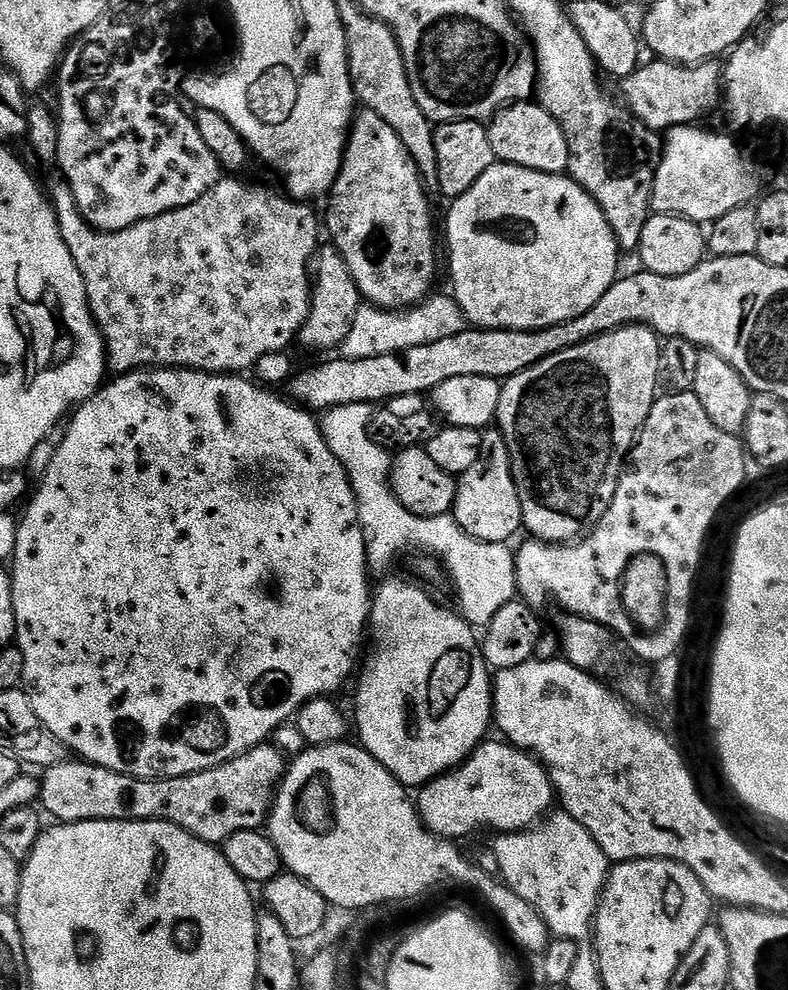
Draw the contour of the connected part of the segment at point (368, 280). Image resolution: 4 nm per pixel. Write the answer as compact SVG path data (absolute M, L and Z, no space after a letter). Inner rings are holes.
M367 110L357 111L348 133L348 145L344 147L344 161L340 167L340 173L327 197L326 232L327 235L328 232L332 235L329 236L331 243L335 244L336 249L342 254L342 258L346 258L346 266L350 266L350 274L354 274L354 282L358 282L358 290L367 303L389 310L411 308L413 304L419 304L433 291L432 283L436 280L436 232L432 229L432 208L428 205L428 199L430 196L421 181L418 166L414 162L414 158L410 158L406 146L402 146L398 134L394 134L394 130L390 130L390 126L386 126L386 122L382 122L382 118L378 118L378 114Z

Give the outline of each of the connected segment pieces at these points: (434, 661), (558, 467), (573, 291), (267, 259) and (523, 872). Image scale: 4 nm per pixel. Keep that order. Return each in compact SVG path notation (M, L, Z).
M389 575L387 578L389 580L384 580L380 584L380 589L375 589L374 595L371 597L370 600L370 611L368 614L368 623L370 625L370 644L372 640L372 649L368 652L368 661L363 661L362 664L362 671L359 673L360 676L360 685L356 688L356 724L354 720L354 732L357 732L360 737L358 737L359 743L366 749L368 753L370 753L378 762L382 762L382 766L386 766L386 770L390 770L390 774L394 774L394 778L399 780L401 784L405 786L413 786L412 784L416 784L415 786L423 786L428 783L430 780L436 779L437 776L441 776L443 772L451 772L452 769L458 768L463 760L467 760L469 756L471 756L473 750L479 748L481 744L485 743L486 737L489 735L490 729L493 727L494 721L492 718L492 681L493 677L490 675L490 669L488 667L488 663L484 661L484 653L482 651L481 645L478 643L477 637L476 640L472 635L474 635L474 629L472 625L466 623L464 617L460 615L459 611L453 610L452 612L448 608L443 608L442 605L436 604L436 600L434 597L431 596L430 593L427 592L424 587L421 586L419 583L411 584L408 580L403 580L400 576L392 576Z
M627 324L617 328L614 332L595 336L592 340L582 342L578 346L570 346L566 350L562 350L518 374L509 376L507 380L503 381L494 424L504 435L504 441L510 450L510 466L514 474L514 486L518 486L518 502L522 502L523 527L529 528L532 531L529 533L535 539L546 540L549 544L566 544L579 541L606 514L606 510L616 493L622 469L625 467L632 446L640 434L640 428L646 422L646 418L658 398L656 387L661 387L662 384L660 374L661 343L661 337L644 324Z
M494 163L482 178L470 186L460 197L453 199L448 212L448 268L452 271L451 295L458 302L458 306L464 312L464 319L469 325L478 328L505 328L506 330L518 330L519 332L533 332L539 328L558 326L562 322L570 322L570 318L578 318L578 314L586 314L606 290L618 279L616 267L620 264L622 253L616 245L614 234L594 198L578 186L578 182L567 174L554 172L539 172L513 164Z
M221 178L214 187L206 190L206 194L202 194L202 198L190 202L190 206L163 212L149 220L140 220L137 224L132 224L117 232L101 232L99 228L88 224L79 206L76 205L71 188L61 186L56 193L51 193L50 203L56 214L62 242L66 242L66 250L70 250L74 258L74 266L78 266L86 282L88 305L104 336L106 368L109 373L123 374L135 372L141 368L193 368L199 372L244 374L247 373L247 368L248 371L255 369L258 358L266 358L266 354L283 352L289 347L287 344L291 340L297 339L300 327L306 322L312 305L310 265L321 243L322 220L321 217L320 220L316 217L311 203L291 199L283 191L280 192L271 192L268 188L255 188L252 184L243 184L240 178Z
M556 811L525 831L495 837L494 849L500 867L499 879L507 884L510 890L514 890L518 898L526 898L526 902L534 906L553 937L583 942L587 936L589 939L593 935L596 907L600 904L600 893L604 891L604 883L608 880L610 861L602 846L594 842L590 830L582 826L582 822L575 820L569 812Z

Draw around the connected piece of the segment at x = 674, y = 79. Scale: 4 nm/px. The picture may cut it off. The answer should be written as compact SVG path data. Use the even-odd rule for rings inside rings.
M652 58L641 63L634 74L623 77L623 103L633 116L639 118L651 132L667 133L667 128L692 124L700 120L722 96L722 68L719 63L671 64L669 60Z

